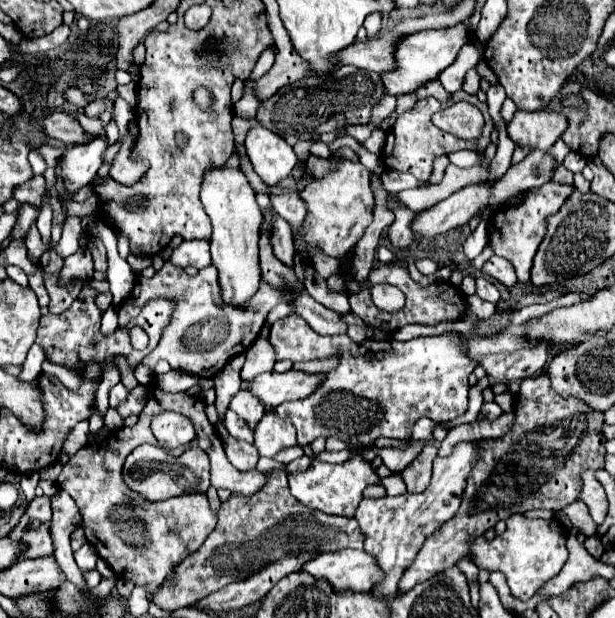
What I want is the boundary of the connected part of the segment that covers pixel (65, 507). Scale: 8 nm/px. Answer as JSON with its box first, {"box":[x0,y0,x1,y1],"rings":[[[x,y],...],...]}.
{"box":[52,491,88,593],"rings":[[[58,491],[52,499],[52,527],[54,527],[52,531],[56,531],[56,533],[52,533],[54,543],[56,543],[54,557],[58,559],[66,579],[70,583],[74,583],[82,593],[88,593],[88,585],[72,557],[72,547],[70,547],[70,535],[78,527],[80,521],[82,521],[82,515],[80,515],[74,499],[68,493]]]}

